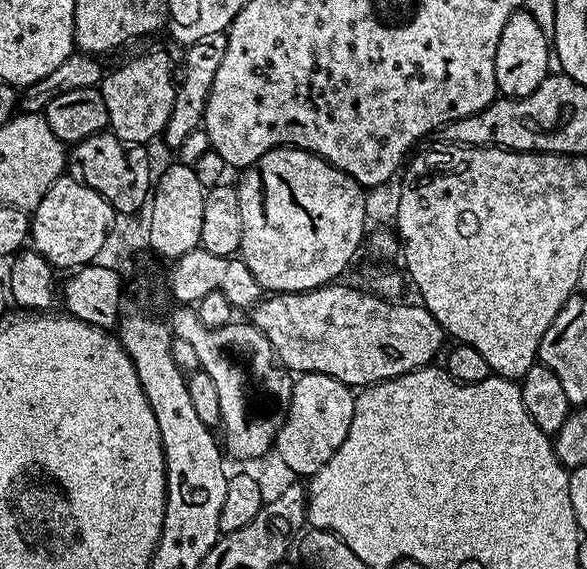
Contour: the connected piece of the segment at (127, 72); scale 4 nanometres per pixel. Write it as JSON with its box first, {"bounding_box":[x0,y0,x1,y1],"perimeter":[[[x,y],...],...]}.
{"bounding_box":[100,52,175,145],"perimeter":[[[149,52],[146,56],[137,56],[126,64],[121,64],[113,73],[106,75],[100,85],[103,94],[103,102],[107,102],[107,114],[109,115],[109,128],[113,135],[123,142],[135,142],[148,145],[162,135],[167,126],[167,118],[171,118],[171,106],[173,105],[173,93],[175,91],[175,68],[169,65],[169,60],[161,52]]]}

